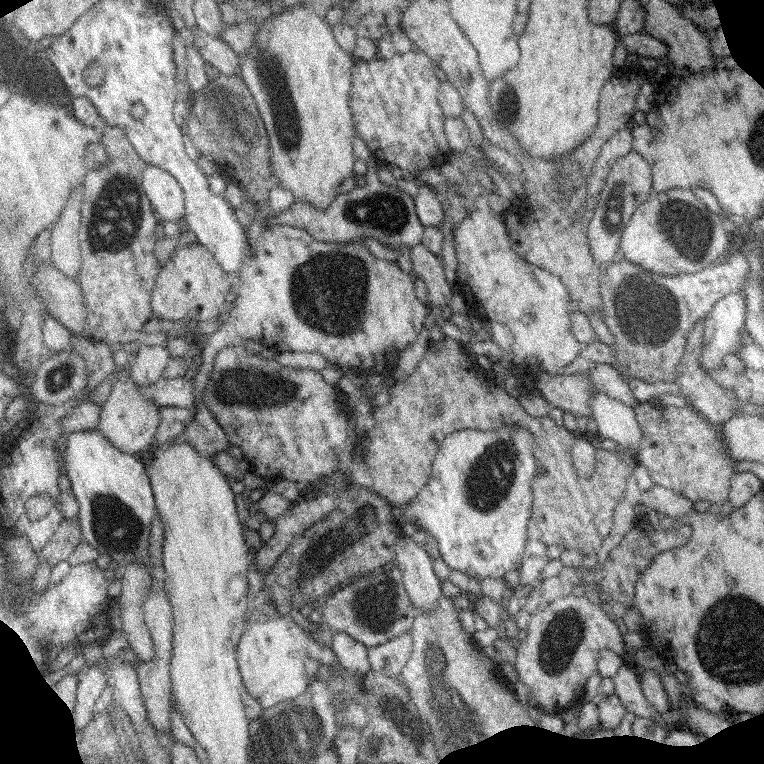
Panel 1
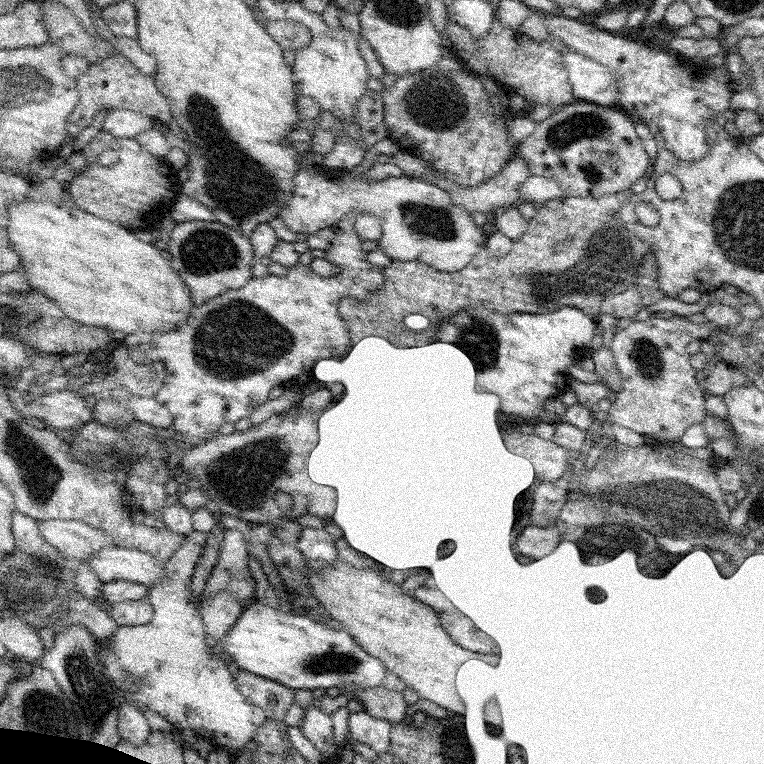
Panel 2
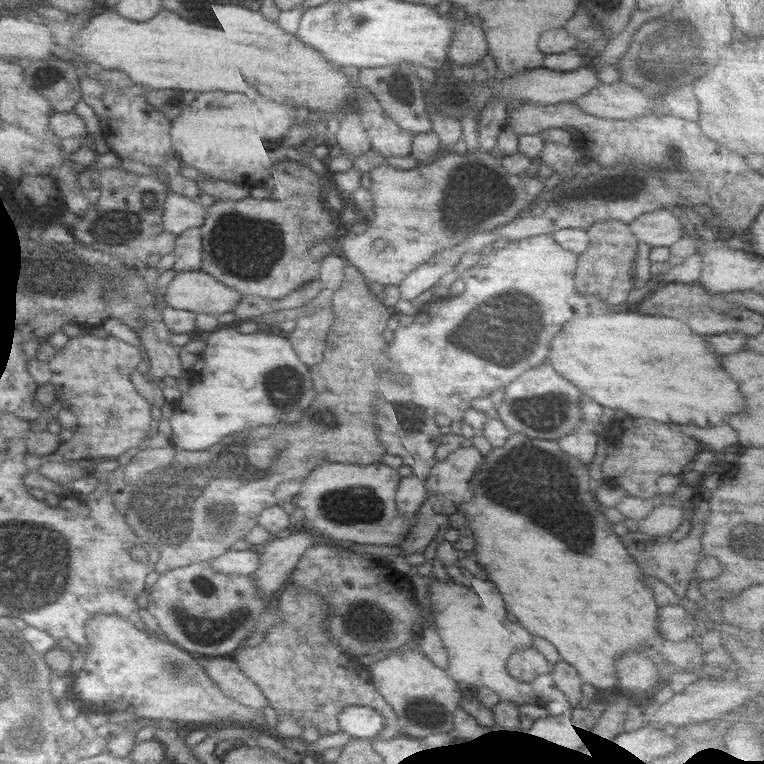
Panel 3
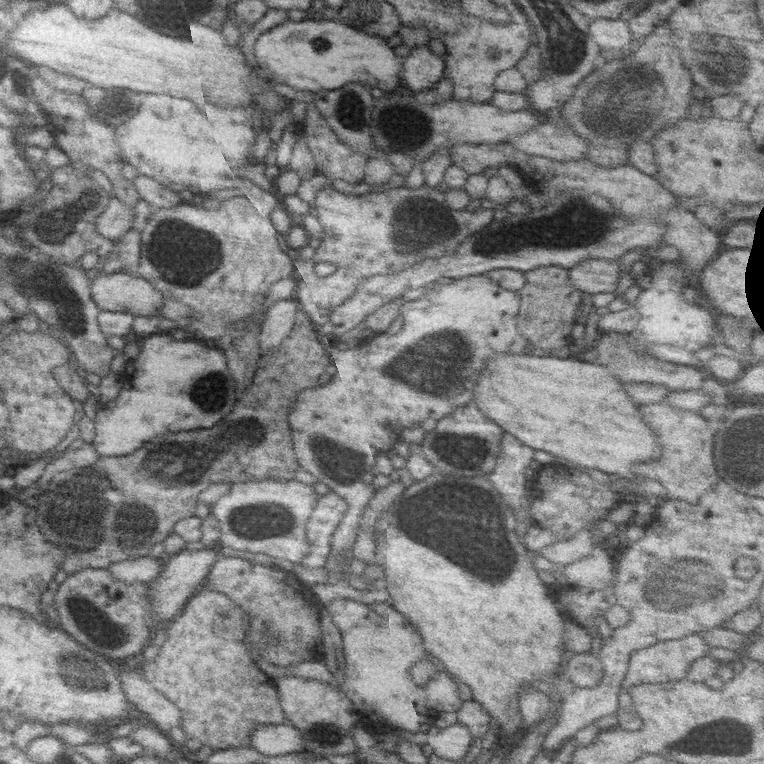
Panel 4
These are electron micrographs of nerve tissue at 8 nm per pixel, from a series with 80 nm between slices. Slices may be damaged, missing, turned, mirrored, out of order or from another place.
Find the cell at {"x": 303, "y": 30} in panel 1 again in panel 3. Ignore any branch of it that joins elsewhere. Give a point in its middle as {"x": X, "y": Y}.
{"x": 652, "y": 367}

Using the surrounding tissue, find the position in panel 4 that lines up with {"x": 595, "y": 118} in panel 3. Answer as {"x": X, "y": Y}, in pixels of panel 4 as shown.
{"x": 545, "y": 160}

